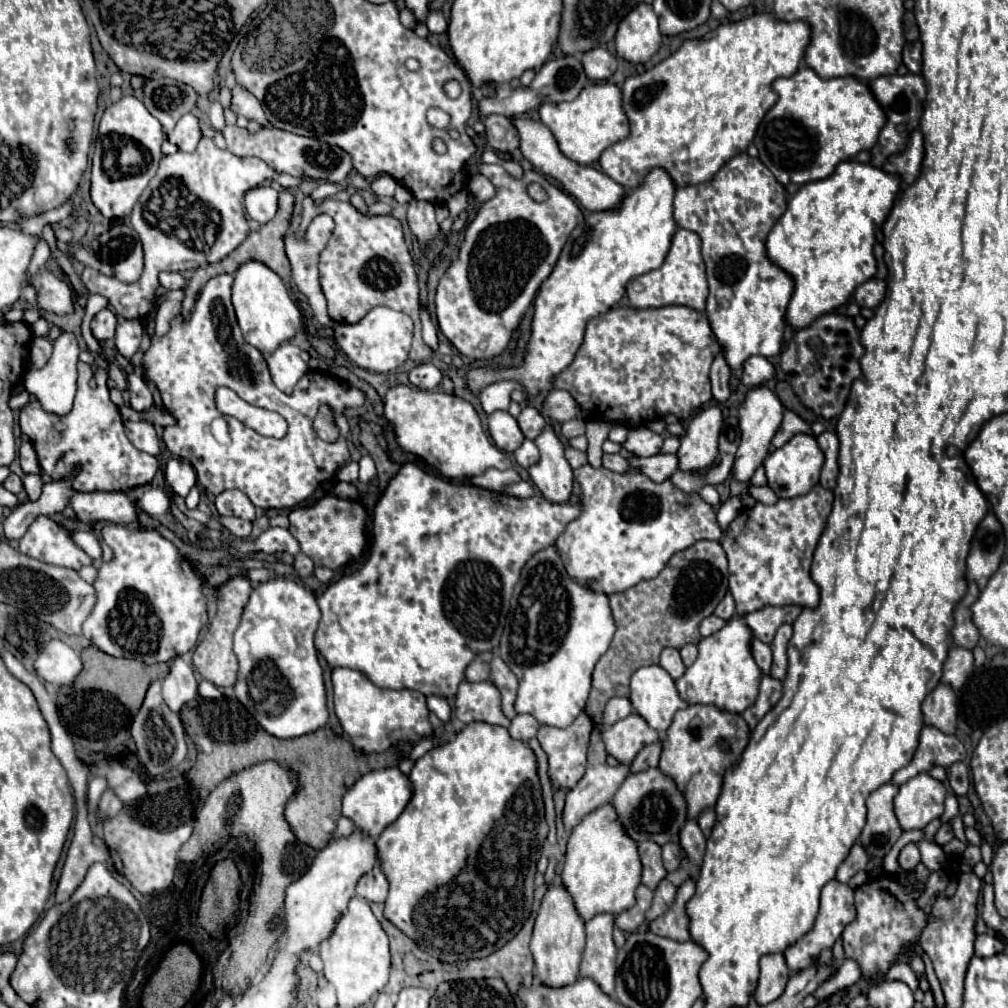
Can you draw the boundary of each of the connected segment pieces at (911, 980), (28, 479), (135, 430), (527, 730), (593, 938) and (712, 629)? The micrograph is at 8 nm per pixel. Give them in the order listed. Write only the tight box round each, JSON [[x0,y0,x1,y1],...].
[[885,963,919,991],[23,475,43,499],[125,421,159,455],[509,715,539,741],[581,915,615,997],[701,615,727,637]]

